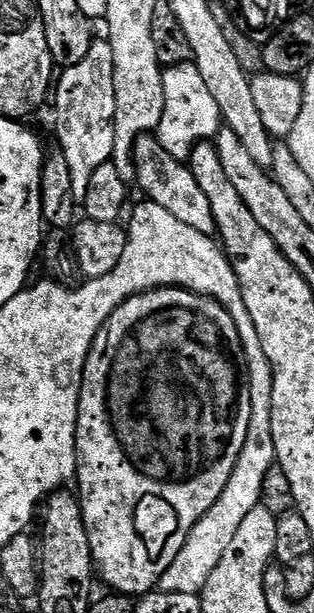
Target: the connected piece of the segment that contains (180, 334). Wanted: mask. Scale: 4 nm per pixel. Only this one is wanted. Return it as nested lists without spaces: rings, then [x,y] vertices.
[[[158,287],[155,291],[145,291],[120,305],[108,321],[96,333],[96,341],[92,341],[92,349],[88,353],[88,361],[84,365],[84,377],[80,389],[80,405],[78,406],[78,474],[76,476],[76,494],[82,505],[84,525],[88,529],[88,545],[92,549],[92,557],[97,574],[107,583],[111,592],[131,597],[149,595],[157,588],[160,577],[164,577],[164,569],[176,561],[176,553],[184,549],[188,541],[188,533],[216,505],[216,497],[224,493],[224,485],[228,485],[228,477],[232,477],[232,469],[236,469],[236,461],[240,457],[240,449],[244,449],[244,437],[248,437],[248,421],[252,421],[252,393],[250,392],[250,374],[246,371],[246,354],[240,333],[236,329],[236,321],[232,321],[232,313],[222,303],[210,299],[207,295],[197,295],[194,291],[186,291],[182,287]]]

